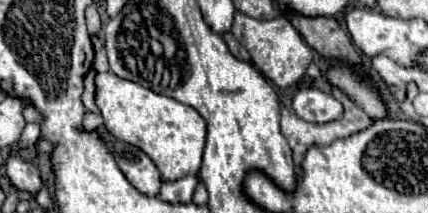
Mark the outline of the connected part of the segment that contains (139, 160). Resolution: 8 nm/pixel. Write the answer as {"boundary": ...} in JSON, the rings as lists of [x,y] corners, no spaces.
{"boundary":[[[115,141],[113,149],[111,149],[119,169],[123,171],[123,175],[127,177],[127,181],[141,191],[143,195],[157,195],[159,187],[161,187],[161,175],[155,167],[155,163],[137,147],[123,143],[123,141]]]}

